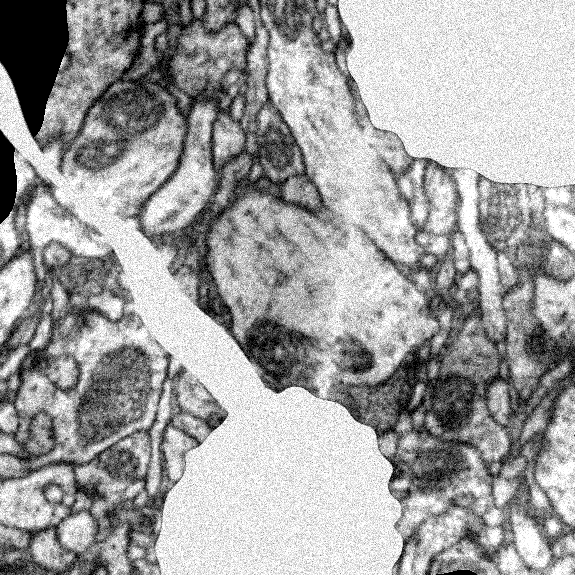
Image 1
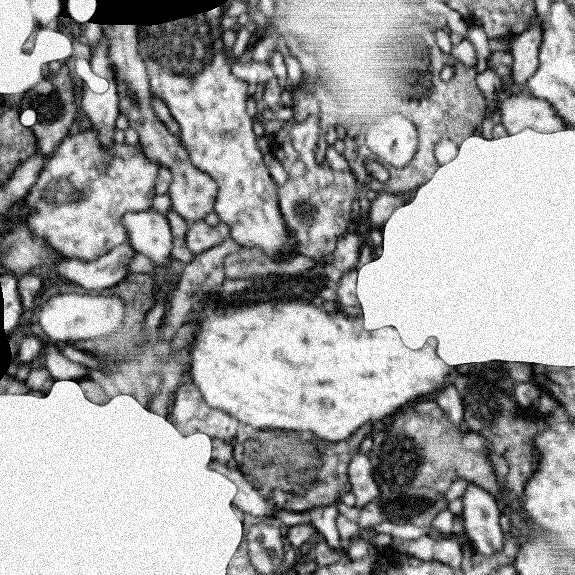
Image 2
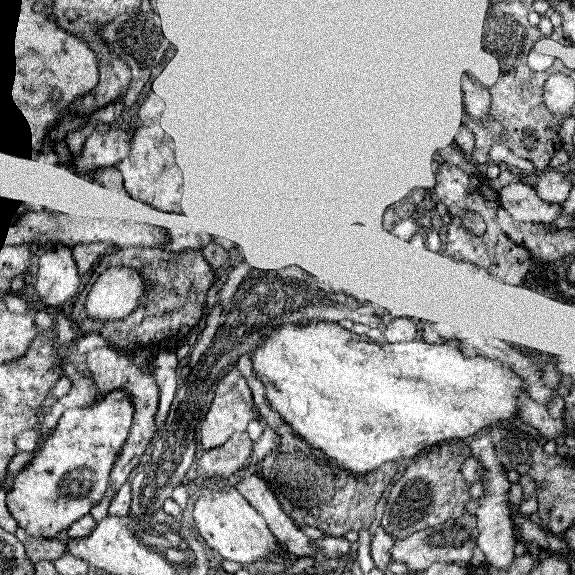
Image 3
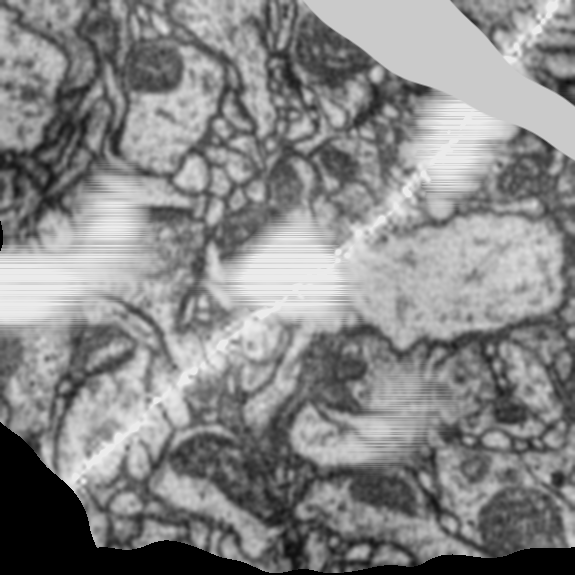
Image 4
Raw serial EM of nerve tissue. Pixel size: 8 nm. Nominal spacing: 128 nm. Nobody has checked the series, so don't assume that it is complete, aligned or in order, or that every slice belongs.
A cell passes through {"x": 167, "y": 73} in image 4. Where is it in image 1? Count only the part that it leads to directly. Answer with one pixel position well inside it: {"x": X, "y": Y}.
{"x": 130, "y": 145}

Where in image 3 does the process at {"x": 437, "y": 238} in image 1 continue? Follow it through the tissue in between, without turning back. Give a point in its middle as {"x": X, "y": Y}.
{"x": 402, "y": 330}

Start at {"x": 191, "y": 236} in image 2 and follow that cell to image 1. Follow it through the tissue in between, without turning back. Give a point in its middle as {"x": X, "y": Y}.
{"x": 301, "y": 191}

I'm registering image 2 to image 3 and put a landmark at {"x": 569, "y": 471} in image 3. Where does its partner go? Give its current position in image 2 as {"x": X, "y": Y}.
{"x": 541, "y": 428}

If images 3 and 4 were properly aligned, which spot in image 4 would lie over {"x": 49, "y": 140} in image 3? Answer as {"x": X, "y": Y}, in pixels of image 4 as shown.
{"x": 24, "y": 138}

